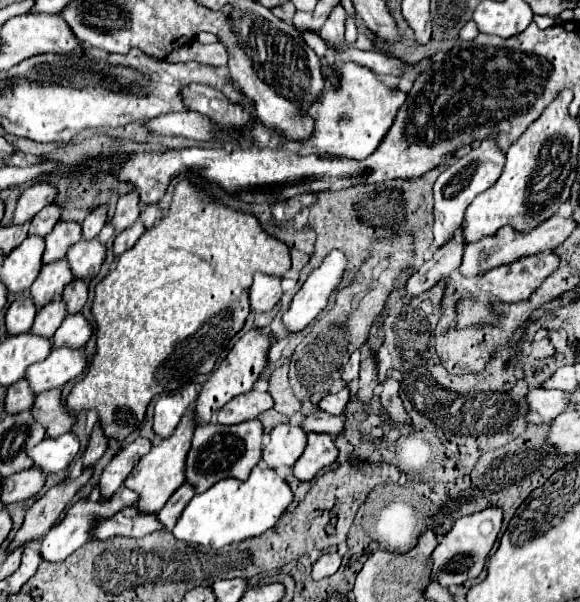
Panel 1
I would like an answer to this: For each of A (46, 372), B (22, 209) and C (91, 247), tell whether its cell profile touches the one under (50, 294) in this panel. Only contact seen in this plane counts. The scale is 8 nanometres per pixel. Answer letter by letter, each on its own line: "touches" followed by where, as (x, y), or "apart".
A: apart
B: apart
C: touches (70, 268)

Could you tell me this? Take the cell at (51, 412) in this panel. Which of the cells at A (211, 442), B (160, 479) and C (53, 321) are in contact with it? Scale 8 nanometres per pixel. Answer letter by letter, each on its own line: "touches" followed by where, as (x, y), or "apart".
A: apart
B: apart
C: apart

